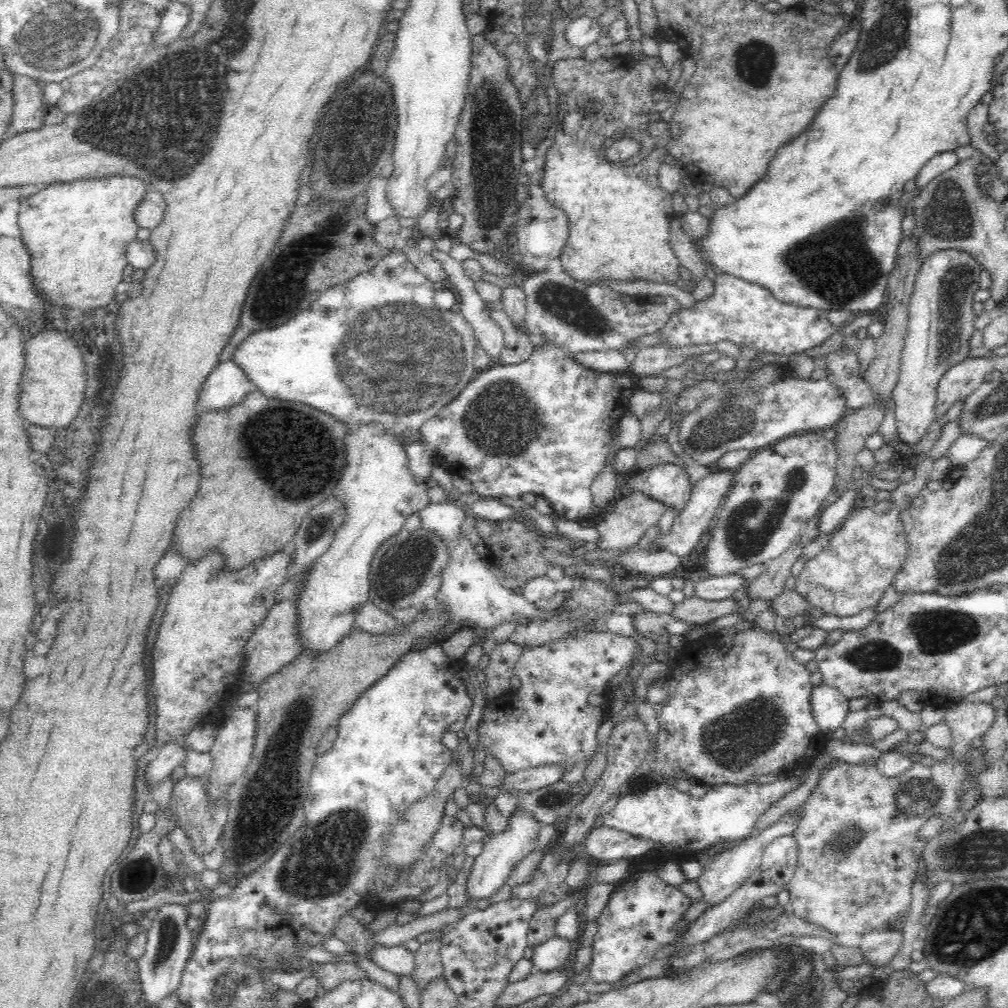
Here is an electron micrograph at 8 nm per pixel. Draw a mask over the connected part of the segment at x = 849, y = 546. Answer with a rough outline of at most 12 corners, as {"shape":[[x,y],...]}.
{"shape":[[859,506],[795,589],[826,615],[874,607],[906,558],[900,512]]}

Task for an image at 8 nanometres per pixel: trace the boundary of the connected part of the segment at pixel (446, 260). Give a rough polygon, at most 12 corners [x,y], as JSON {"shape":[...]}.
{"shape":[[435,245],[432,256],[462,296],[461,315],[498,361],[503,332],[461,262]]}

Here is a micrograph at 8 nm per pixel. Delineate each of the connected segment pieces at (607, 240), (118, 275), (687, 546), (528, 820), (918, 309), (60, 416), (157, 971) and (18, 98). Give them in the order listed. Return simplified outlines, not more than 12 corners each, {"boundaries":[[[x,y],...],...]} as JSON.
{"boundaries":[[[562,59],[567,96],[540,193],[575,279],[694,292],[670,245],[674,194],[602,150],[658,126],[647,61]],[[138,178],[54,182],[17,225],[44,318],[117,297]],[[737,469],[698,480],[670,532],[655,540],[679,557],[700,542]],[[518,810],[474,859],[466,898],[496,894],[538,848],[539,830]],[[960,249],[918,269],[897,436],[920,441],[940,378],[970,356],[983,269]],[[52,328],[23,340],[18,414],[68,426],[84,398],[82,350]],[[190,904],[149,914],[137,960],[150,1005],[180,986],[193,954]],[[13,80],[8,135],[40,128],[46,104],[42,81]]]}

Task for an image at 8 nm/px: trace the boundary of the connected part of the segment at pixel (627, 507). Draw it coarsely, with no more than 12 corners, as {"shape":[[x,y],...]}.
{"shape":[[640,493],[596,524],[597,550],[636,546],[665,510]]}

